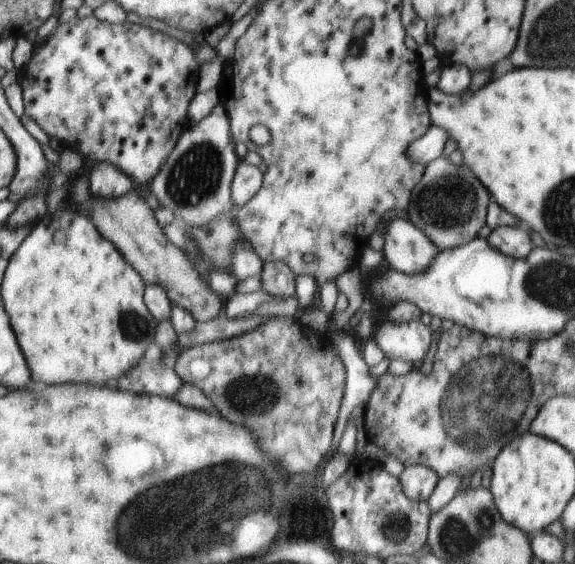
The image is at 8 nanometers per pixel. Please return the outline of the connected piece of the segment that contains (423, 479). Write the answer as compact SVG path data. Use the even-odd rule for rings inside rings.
M409 464L399 477L403 484L404 492L417 500L417 502L429 500L433 490L437 486L439 476L431 468L423 465Z

